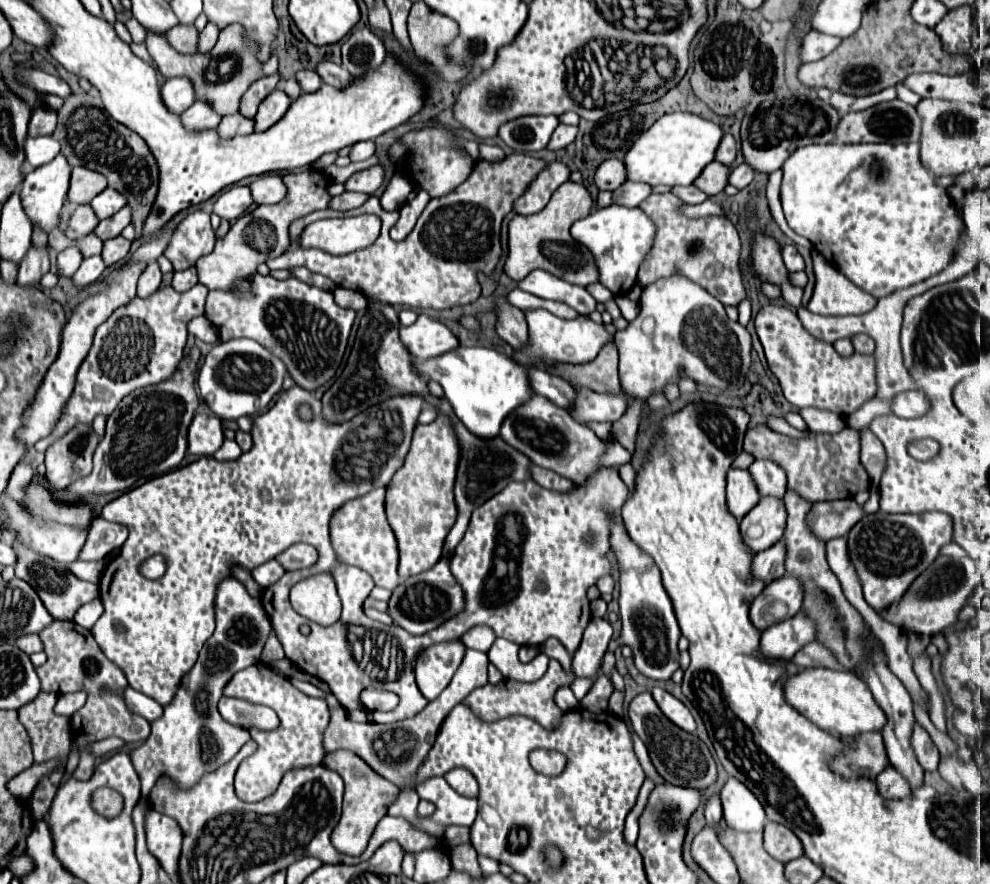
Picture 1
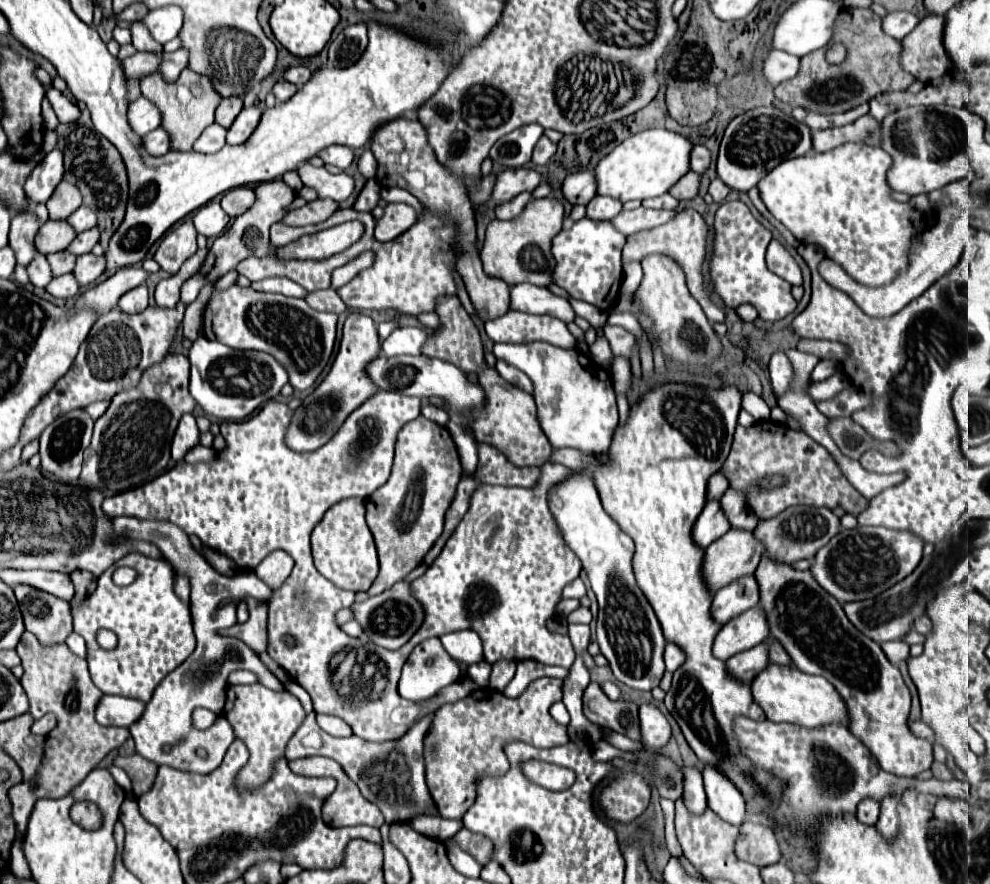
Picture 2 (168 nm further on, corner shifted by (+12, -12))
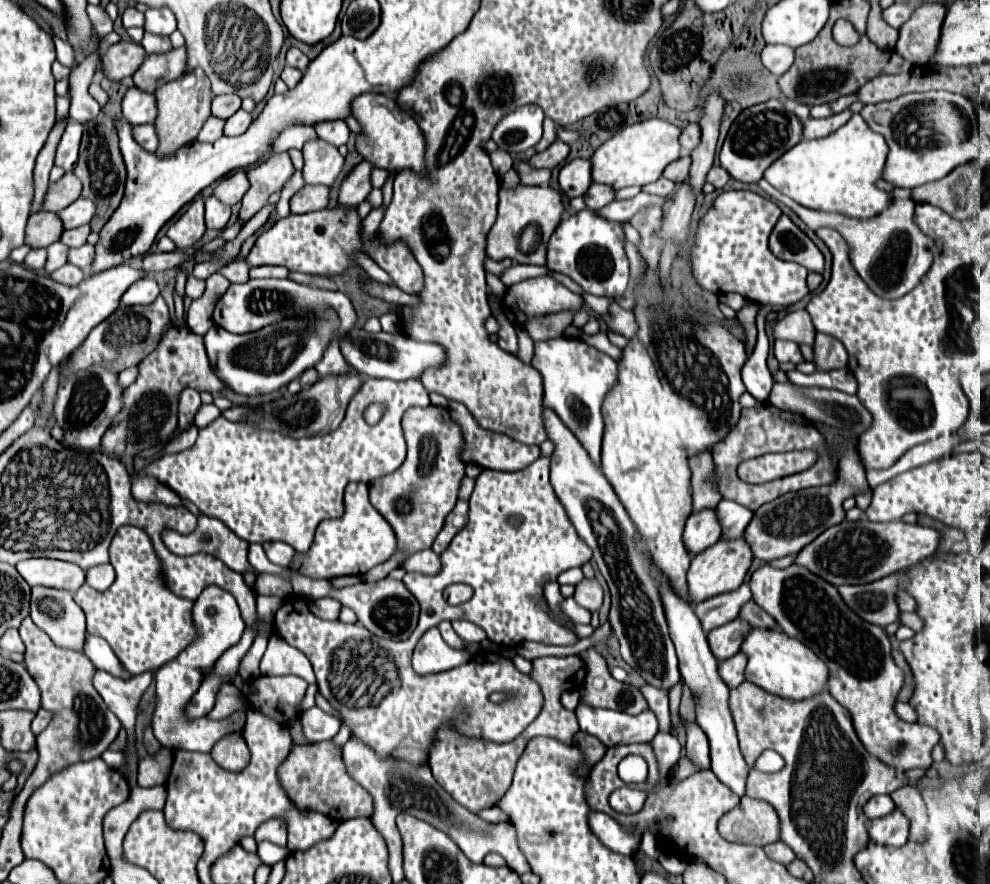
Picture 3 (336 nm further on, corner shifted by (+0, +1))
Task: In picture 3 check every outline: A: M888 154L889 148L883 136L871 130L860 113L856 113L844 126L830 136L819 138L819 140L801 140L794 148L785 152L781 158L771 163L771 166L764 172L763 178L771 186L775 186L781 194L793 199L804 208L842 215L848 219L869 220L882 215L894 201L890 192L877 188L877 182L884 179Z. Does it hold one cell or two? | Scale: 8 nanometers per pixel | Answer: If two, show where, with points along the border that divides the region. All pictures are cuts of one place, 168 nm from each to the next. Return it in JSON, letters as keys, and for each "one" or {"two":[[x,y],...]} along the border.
{"A":"one"}

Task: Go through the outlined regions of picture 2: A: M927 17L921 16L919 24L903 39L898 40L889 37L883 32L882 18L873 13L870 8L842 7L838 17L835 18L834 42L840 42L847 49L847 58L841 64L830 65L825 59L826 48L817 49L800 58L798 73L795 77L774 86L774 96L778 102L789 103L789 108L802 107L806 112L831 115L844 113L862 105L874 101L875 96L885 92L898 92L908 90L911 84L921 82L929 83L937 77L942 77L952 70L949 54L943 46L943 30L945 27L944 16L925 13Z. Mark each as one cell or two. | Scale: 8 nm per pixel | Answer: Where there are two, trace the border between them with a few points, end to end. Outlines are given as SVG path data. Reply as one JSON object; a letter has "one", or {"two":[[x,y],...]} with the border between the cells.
{"A":{"two":[[900,40],[899,62],[901,67],[916,81]]}}

